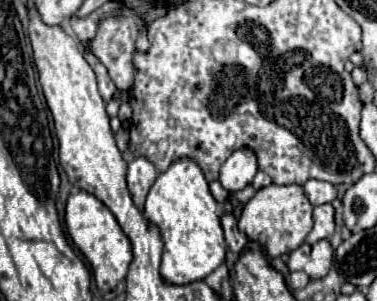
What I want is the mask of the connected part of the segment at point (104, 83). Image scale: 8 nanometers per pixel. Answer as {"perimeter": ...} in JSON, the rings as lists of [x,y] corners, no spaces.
{"perimeter":[[[85,52],[83,54],[85,58],[87,58],[87,62],[95,68],[95,74],[97,74],[97,82],[99,82],[99,94],[101,94],[101,98],[105,100],[105,102],[109,102],[111,98],[113,98],[113,94],[117,92],[117,86],[113,84],[113,80],[109,78],[109,74],[107,74],[107,70],[89,54],[89,52]]]}

